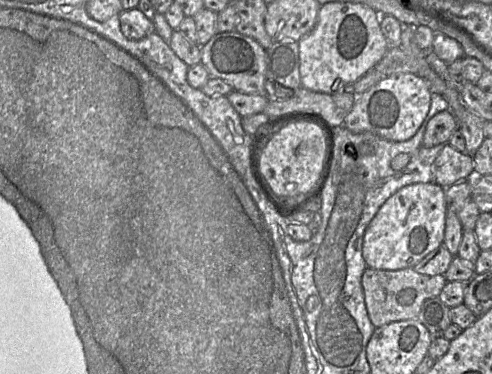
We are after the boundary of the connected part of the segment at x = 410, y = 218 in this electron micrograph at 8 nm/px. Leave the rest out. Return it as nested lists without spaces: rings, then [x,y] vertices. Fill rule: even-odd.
[[[415,183],[396,191],[365,230],[362,250],[366,268],[414,268],[425,256],[444,245],[447,206],[445,189],[436,183]]]

